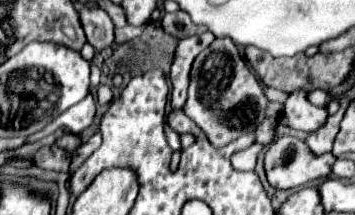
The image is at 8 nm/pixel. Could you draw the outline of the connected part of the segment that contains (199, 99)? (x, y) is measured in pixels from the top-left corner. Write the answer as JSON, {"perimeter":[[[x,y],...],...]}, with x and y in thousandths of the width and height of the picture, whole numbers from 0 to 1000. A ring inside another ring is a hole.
{"perimeter":[[[606,181],[577,237],[566,237],[538,321],[532,451],[521,479],[521,535],[544,553],[606,684],[628,684],[696,600],[718,600],[746,553],[752,460],[724,358],[690,312],[679,237],[651,181]]]}

